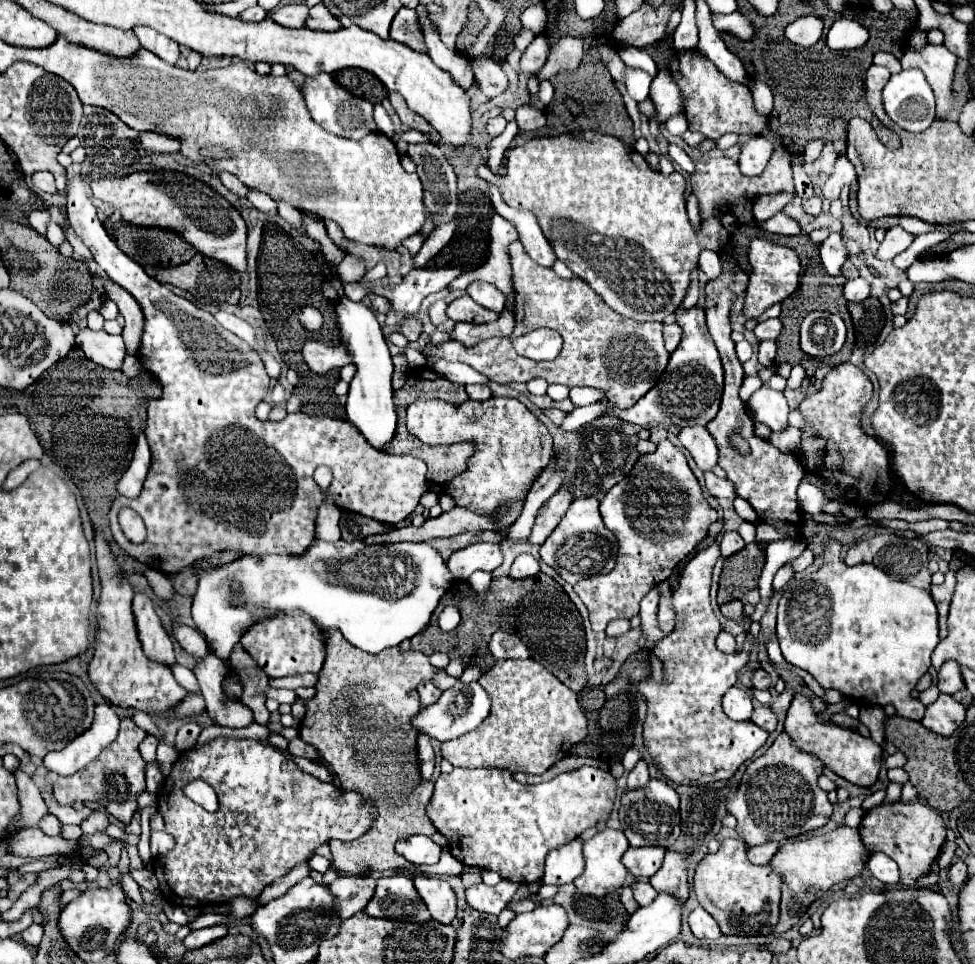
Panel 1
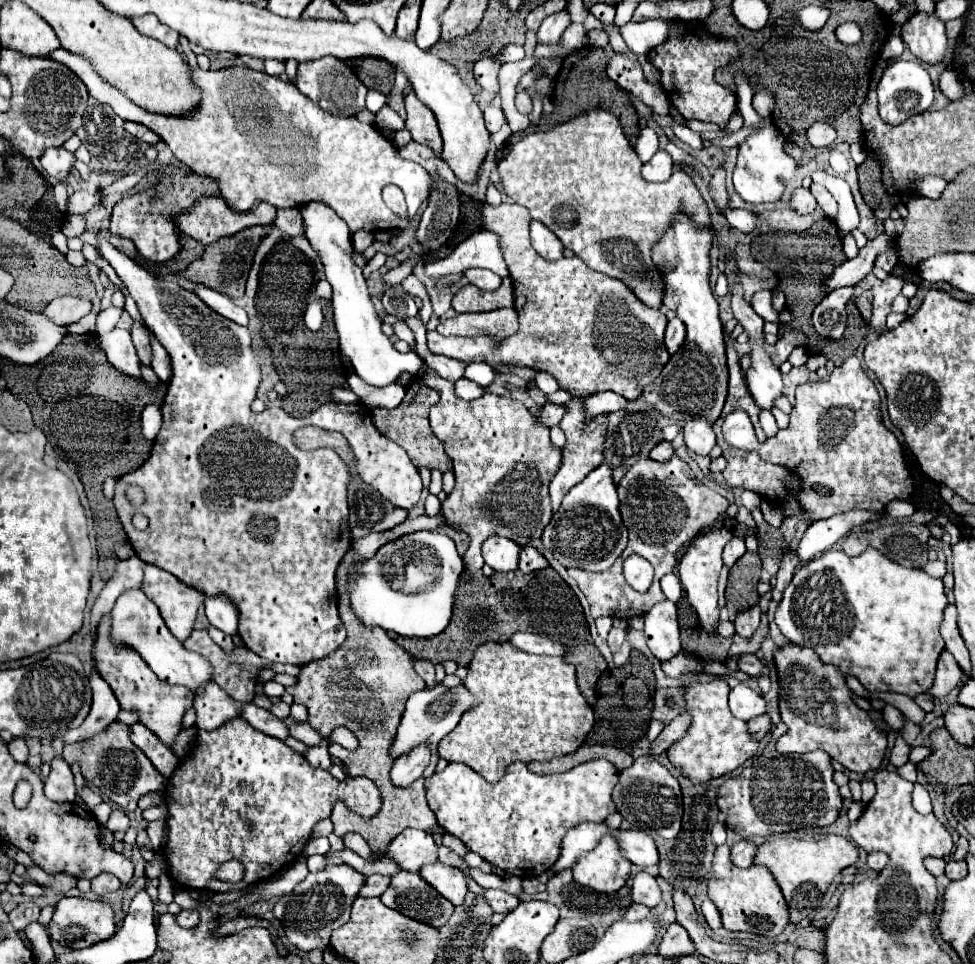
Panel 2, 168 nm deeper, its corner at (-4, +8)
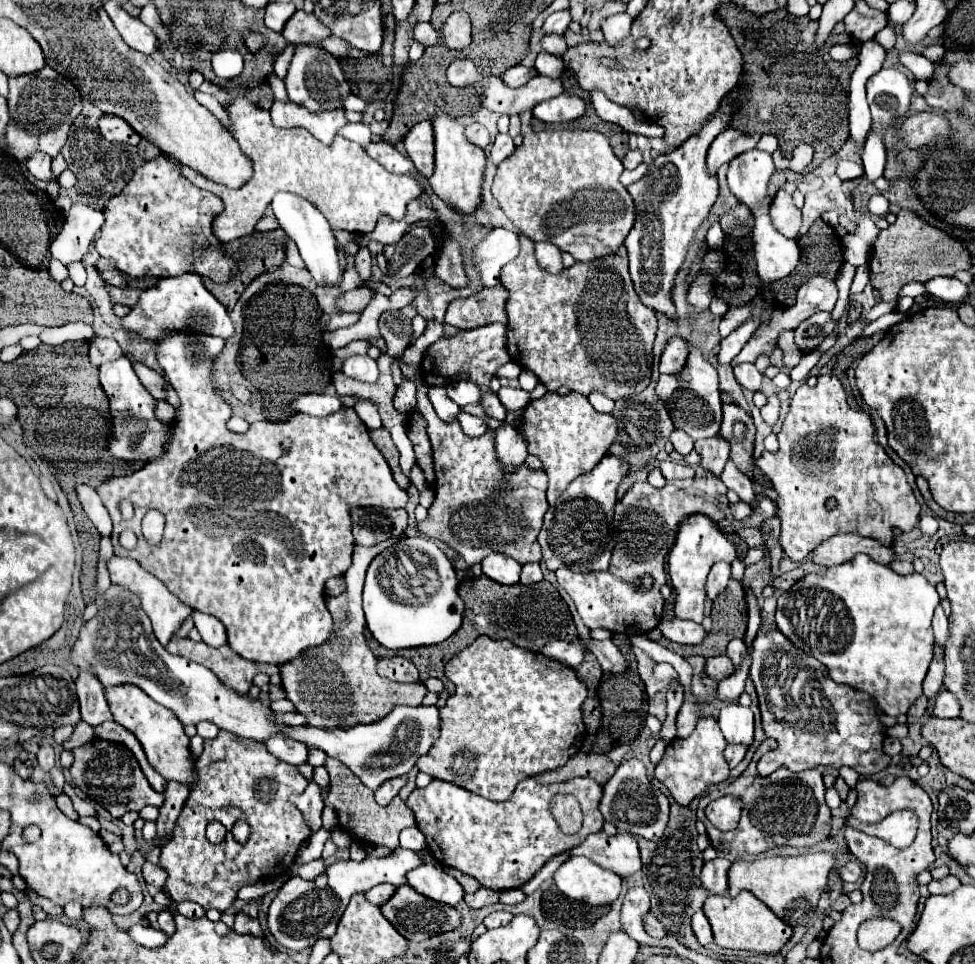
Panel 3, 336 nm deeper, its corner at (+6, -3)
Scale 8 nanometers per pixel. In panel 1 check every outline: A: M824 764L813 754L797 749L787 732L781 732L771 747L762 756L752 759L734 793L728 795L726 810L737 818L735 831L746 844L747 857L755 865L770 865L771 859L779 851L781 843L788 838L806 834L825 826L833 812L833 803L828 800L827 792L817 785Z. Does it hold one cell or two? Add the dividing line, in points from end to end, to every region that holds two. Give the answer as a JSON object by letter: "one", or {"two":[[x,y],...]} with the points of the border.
{"A":{"two":[[780,843],[776,840],[771,840],[761,845],[748,847]]}}

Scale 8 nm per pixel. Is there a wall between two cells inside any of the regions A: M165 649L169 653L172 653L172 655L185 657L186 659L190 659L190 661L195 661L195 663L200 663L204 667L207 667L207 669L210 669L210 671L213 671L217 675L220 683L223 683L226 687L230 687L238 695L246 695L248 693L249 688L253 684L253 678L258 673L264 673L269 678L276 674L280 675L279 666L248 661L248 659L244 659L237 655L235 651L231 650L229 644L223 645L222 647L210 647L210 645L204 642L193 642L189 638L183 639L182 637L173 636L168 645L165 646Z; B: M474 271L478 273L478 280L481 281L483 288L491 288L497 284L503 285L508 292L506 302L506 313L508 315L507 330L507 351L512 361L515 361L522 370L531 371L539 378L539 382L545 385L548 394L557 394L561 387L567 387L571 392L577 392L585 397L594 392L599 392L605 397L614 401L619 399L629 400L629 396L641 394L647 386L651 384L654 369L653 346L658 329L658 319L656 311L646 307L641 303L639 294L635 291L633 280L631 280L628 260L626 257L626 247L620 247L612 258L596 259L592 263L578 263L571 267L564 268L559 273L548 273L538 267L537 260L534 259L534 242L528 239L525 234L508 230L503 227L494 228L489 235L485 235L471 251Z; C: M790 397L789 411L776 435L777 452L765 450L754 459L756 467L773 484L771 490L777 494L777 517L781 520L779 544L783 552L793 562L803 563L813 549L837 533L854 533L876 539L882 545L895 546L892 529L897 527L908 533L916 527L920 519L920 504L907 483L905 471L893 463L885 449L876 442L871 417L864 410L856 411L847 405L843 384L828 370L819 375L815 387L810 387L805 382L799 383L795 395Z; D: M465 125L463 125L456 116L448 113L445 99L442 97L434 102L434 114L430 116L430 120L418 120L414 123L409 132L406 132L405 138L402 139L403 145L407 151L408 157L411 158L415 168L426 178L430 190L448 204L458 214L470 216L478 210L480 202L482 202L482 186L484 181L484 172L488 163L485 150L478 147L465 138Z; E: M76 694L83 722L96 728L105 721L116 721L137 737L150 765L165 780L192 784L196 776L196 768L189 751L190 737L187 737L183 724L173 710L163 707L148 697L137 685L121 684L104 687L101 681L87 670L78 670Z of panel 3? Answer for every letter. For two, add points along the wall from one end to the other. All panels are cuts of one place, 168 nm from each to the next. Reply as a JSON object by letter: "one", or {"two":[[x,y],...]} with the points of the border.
{"A":"one","B":{"two":[[518,232],[518,253],[499,271],[500,283]]},"C":"one","D":{"two":[[430,120],[433,132],[433,172],[427,181]]},"E":{"two":[[104,687],[103,693],[113,719]]}}

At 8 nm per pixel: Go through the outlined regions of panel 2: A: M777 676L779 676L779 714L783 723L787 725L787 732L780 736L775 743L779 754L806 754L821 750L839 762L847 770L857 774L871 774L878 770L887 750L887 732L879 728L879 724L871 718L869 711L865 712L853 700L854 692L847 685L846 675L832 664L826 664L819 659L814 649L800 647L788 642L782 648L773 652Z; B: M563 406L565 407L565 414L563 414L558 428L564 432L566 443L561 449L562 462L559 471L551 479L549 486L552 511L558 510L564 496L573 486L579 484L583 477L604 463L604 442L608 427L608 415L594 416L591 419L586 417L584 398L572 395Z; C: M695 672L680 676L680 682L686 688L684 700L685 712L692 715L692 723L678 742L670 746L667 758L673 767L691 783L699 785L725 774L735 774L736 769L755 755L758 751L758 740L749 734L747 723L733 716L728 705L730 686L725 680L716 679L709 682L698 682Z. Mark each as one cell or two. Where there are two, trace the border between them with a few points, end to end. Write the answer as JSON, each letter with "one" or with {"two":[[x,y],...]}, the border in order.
{"A":"one","B":"one","C":"one"}

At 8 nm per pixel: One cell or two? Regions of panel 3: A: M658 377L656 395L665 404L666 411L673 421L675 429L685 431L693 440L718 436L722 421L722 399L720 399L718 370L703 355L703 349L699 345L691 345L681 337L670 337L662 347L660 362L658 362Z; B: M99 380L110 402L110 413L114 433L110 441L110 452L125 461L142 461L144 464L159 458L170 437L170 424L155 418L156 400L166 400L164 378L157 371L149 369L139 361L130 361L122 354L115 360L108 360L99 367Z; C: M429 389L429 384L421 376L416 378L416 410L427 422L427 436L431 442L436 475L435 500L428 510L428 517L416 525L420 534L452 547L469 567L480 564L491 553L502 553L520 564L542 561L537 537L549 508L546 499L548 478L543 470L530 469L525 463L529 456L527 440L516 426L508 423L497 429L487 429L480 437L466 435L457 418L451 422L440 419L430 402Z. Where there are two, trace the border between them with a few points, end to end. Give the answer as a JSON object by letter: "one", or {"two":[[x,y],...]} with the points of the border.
{"A":{"two":[[687,343],[684,365],[675,372],[660,374]]},"B":{"two":[[132,362],[131,366],[134,374],[155,400]]},"C":{"two":[[496,429],[494,433],[494,448],[500,464],[506,470],[512,470],[524,463]]}}

